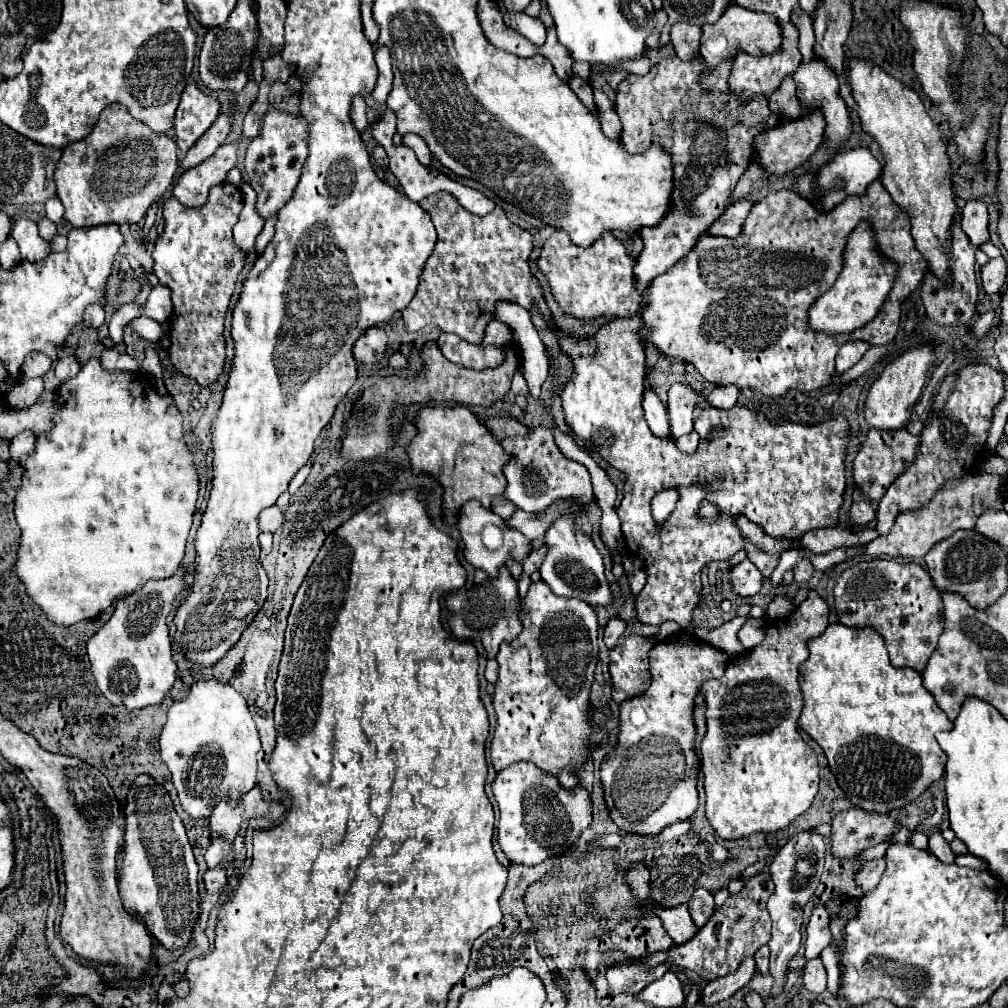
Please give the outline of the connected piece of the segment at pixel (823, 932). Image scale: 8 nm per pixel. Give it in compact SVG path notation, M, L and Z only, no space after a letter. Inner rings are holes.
M815 904L813 914L807 924L807 946L805 946L805 958L819 958L819 952L827 948L833 942L833 934L829 930L831 912L825 904Z

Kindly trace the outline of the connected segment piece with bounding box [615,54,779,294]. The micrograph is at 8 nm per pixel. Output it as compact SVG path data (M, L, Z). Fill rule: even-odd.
M695 54L687 62L681 60L679 56L669 56L663 58L659 64L655 64L645 76L629 74L617 88L615 108L623 124L621 142L625 150L629 154L639 154L645 152L651 144L661 144L673 156L673 164L675 164L675 188L671 196L673 210L667 214L667 218L661 224L641 230L641 238L645 246L633 268L639 294L643 294L659 274L663 274L667 268L677 264L695 246L697 238L707 230L707 226L721 216L721 212L729 204L729 196L735 190L741 174L751 162L751 146L755 144L755 138L767 128L779 124L779 118L775 118L775 114L769 112L767 98L757 94L755 98L751 98L751 102L739 102L739 98L729 94L727 80L731 66L733 66L733 58L727 58L719 66L715 66L705 78L701 78L701 74L707 68L701 54ZM681 194L687 194L687 204L683 202Z

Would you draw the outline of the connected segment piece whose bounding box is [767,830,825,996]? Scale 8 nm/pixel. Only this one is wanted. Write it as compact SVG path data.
M805 830L801 834L795 834L773 858L769 870L771 870L771 878L775 882L775 892L767 902L767 910L771 914L771 922L773 922L773 936L769 940L769 948L771 948L771 964L769 964L769 972L775 978L775 986L771 990L773 996L777 996L785 984L785 970L789 960L795 956L795 952L799 950L799 942L801 942L801 916L803 916L803 908L805 904L811 900L811 896L815 894L817 886L819 886L819 878L823 874L823 862L825 862L825 840L823 836Z

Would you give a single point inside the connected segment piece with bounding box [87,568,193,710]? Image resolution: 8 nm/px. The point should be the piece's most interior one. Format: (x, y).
(131, 655)

